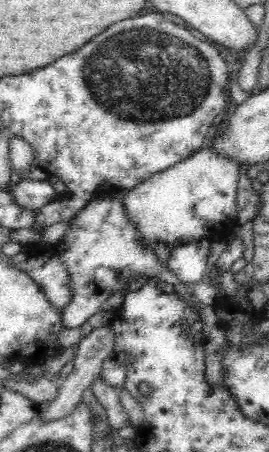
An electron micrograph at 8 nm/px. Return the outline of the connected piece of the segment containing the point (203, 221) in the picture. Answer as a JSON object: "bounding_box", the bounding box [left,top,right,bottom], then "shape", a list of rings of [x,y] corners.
{"bounding_box":[124,146,237,247],"shape":[[[205,146],[180,163],[174,164],[172,168],[152,176],[150,180],[144,180],[144,183],[129,190],[124,197],[125,211],[136,225],[136,231],[140,233],[144,243],[152,247],[158,242],[172,246],[180,242],[199,240],[201,237],[206,237],[211,242],[226,239],[235,233],[237,226],[237,168],[236,161],[219,154],[213,147]]]}

